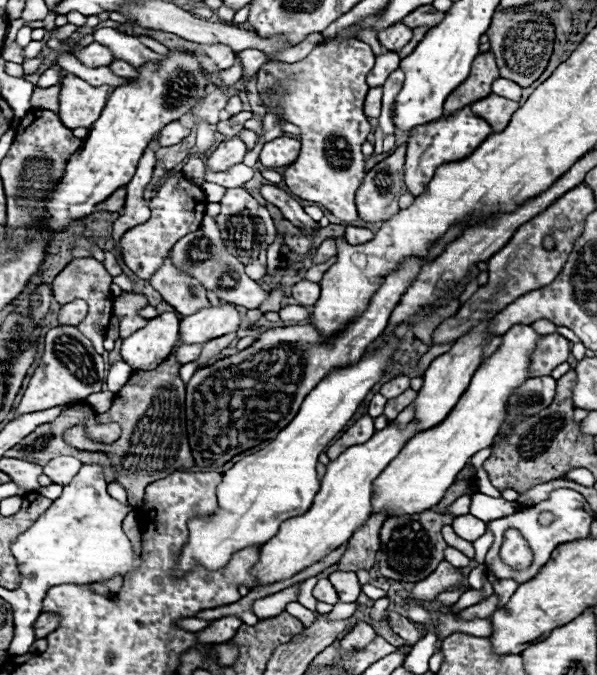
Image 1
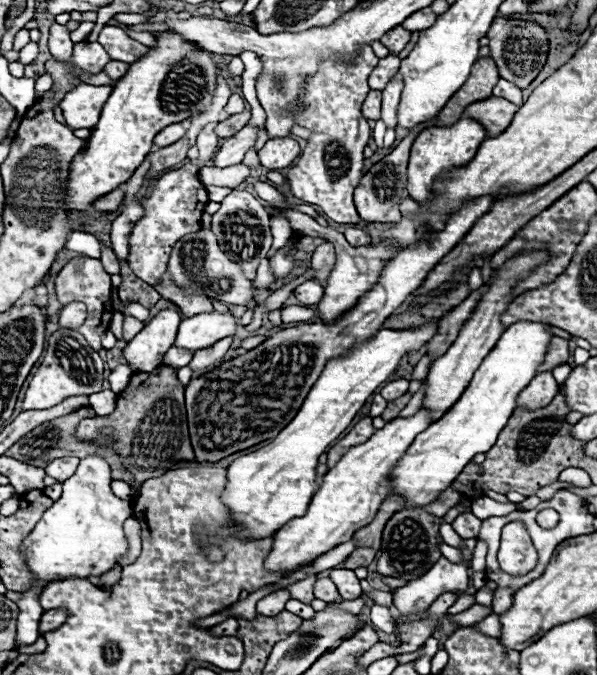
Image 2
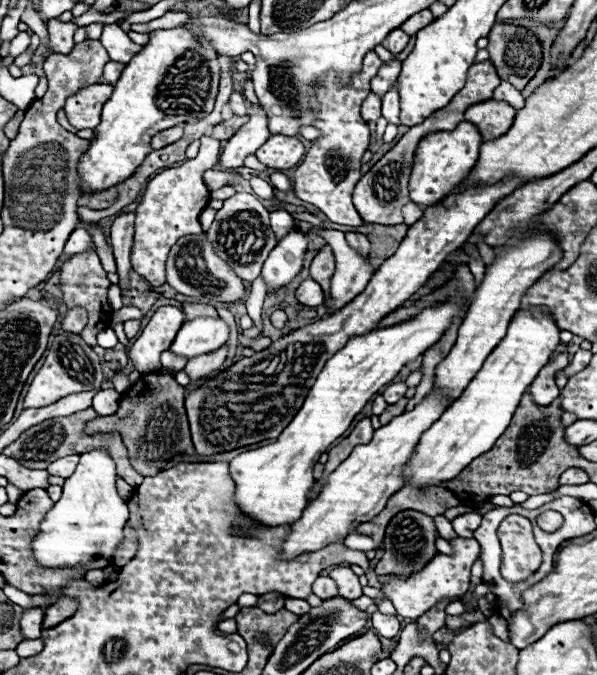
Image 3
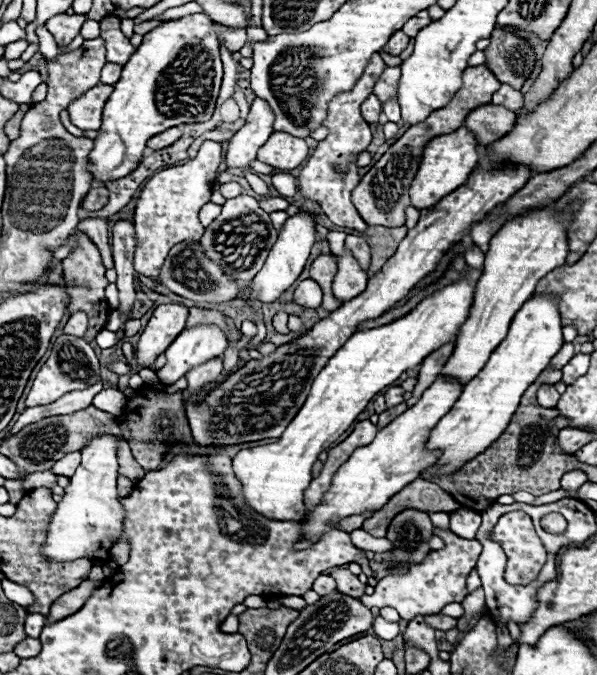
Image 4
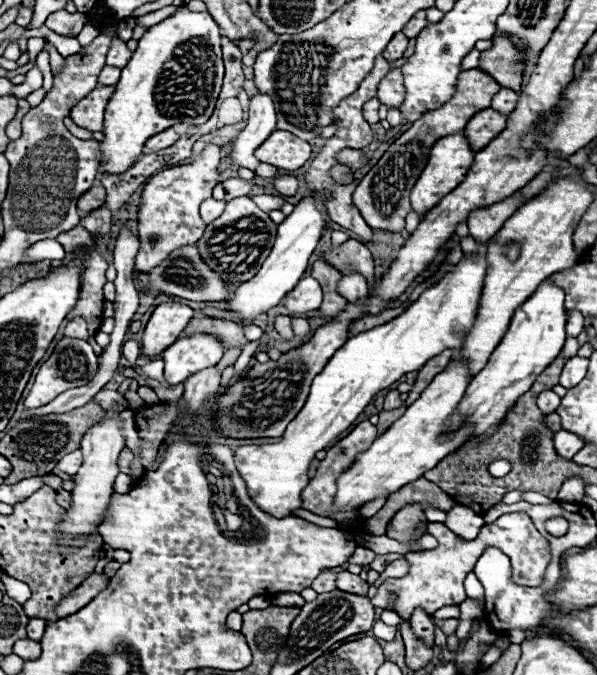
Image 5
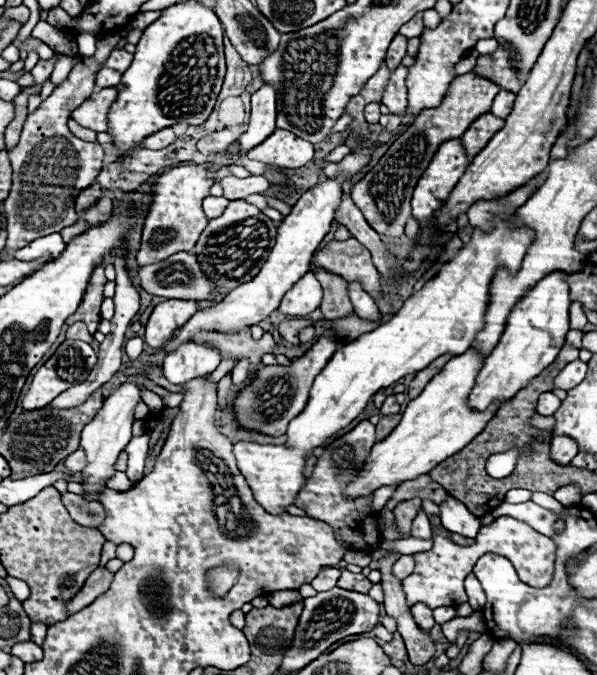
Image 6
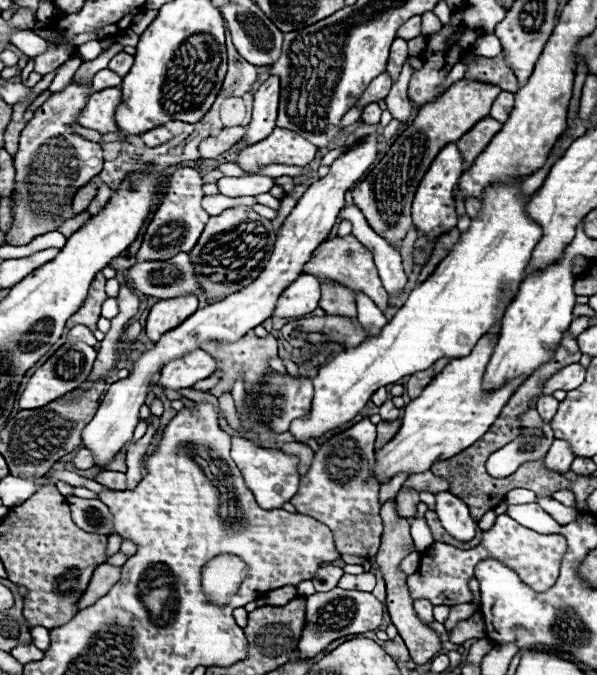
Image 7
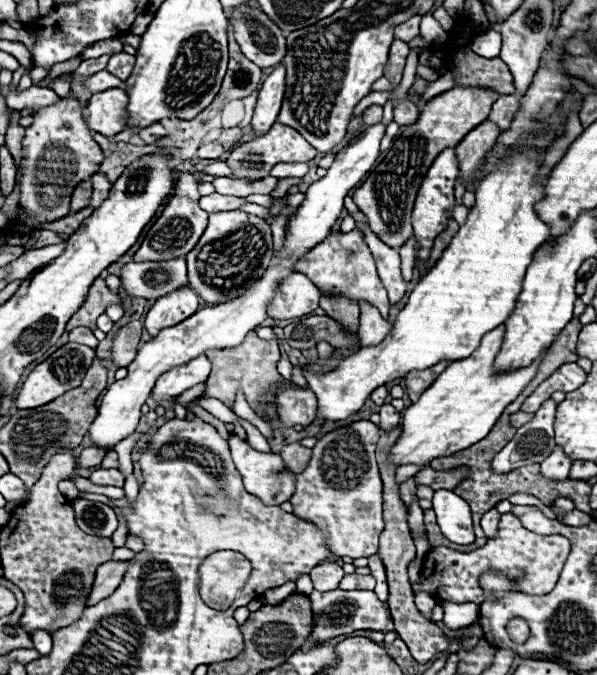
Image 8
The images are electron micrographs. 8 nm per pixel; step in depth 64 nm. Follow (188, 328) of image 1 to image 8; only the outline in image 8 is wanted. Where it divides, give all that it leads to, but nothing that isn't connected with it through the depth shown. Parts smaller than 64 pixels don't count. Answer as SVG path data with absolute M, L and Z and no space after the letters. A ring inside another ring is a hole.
M198 356L196 360L190 360L180 368L172 368L170 372L164 372L164 376L160 376L160 380L156 382L156 386L152 388L152 398L160 404L162 400L180 396L188 388L206 382L208 372L210 372L210 362L206 356Z

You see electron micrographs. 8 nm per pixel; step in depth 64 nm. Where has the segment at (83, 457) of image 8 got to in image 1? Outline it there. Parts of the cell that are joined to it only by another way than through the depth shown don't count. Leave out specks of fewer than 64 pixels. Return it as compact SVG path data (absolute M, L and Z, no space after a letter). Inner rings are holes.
M58 456L54 460L50 460L44 466L44 474L52 478L52 482L64 486L68 484L68 480L72 480L72 476L76 476L76 472L80 470L80 460L72 458L72 456Z

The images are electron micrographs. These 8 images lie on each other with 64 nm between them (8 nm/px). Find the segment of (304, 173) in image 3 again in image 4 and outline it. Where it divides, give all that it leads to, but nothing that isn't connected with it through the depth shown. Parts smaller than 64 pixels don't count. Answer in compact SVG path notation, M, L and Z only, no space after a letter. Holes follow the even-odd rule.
M380 54L372 56L368 68L364 70L364 76L356 84L356 88L352 92L344 92L344 94L336 96L336 100L332 100L332 104L328 106L328 120L324 120L324 126L330 128L330 134L326 140L318 142L318 146L310 154L308 162L302 166L302 174L298 176L298 188L302 190L302 194L308 200L318 202L322 206L324 214L334 224L356 230L360 234L366 230L366 222L360 218L354 204L350 202L350 194L356 188L356 184L360 182L358 166L354 164L352 156L366 150L368 144L372 142L372 130L370 130L370 124L360 114L360 104L374 92L374 84L380 78L380 74L384 72L384 68L386 68L386 64L384 64L382 56Z

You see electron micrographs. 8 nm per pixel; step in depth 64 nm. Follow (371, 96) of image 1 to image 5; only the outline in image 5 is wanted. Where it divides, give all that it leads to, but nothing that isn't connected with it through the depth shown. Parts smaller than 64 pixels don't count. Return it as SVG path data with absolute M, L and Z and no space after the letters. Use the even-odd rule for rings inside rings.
M372 98L364 104L364 118L370 122L370 124L376 124L380 122L378 118L378 108L380 108L380 100L378 98Z

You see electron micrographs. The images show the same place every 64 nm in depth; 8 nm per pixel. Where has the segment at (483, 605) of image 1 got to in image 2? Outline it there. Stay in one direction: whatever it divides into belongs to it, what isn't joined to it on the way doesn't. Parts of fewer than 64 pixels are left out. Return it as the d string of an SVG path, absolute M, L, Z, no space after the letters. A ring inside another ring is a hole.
M474 604L472 608L460 612L460 614L448 614L448 620L456 626L472 626L472 624L478 624L482 622L488 614L492 614L492 608L484 608L484 606L478 606Z

